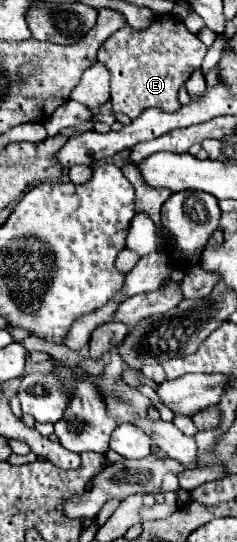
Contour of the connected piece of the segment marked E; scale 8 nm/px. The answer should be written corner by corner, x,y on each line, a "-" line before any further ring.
156,19
148,29
134,31
124,25
106,39
98,51
98,61
112,73
112,109
136,119
148,107
160,107
164,111
176,111
180,107
178,89
186,83
192,69
198,69
206,55
206,45
192,35
184,23
172,19

